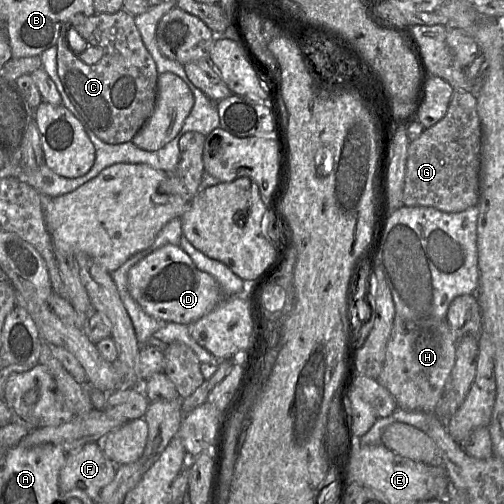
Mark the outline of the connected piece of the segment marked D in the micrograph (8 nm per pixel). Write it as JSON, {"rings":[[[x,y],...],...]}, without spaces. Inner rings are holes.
{"rings":[[[170,244],[157,249],[131,267],[128,272],[128,290],[149,316],[184,325],[195,323],[224,299],[216,280],[199,270],[180,246]]]}

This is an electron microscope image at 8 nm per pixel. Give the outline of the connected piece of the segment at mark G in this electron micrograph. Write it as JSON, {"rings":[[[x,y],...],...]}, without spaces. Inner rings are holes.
{"rings":[[[454,91],[446,115],[409,144],[404,205],[433,207],[447,213],[462,212],[478,205],[481,136],[476,95]]]}

